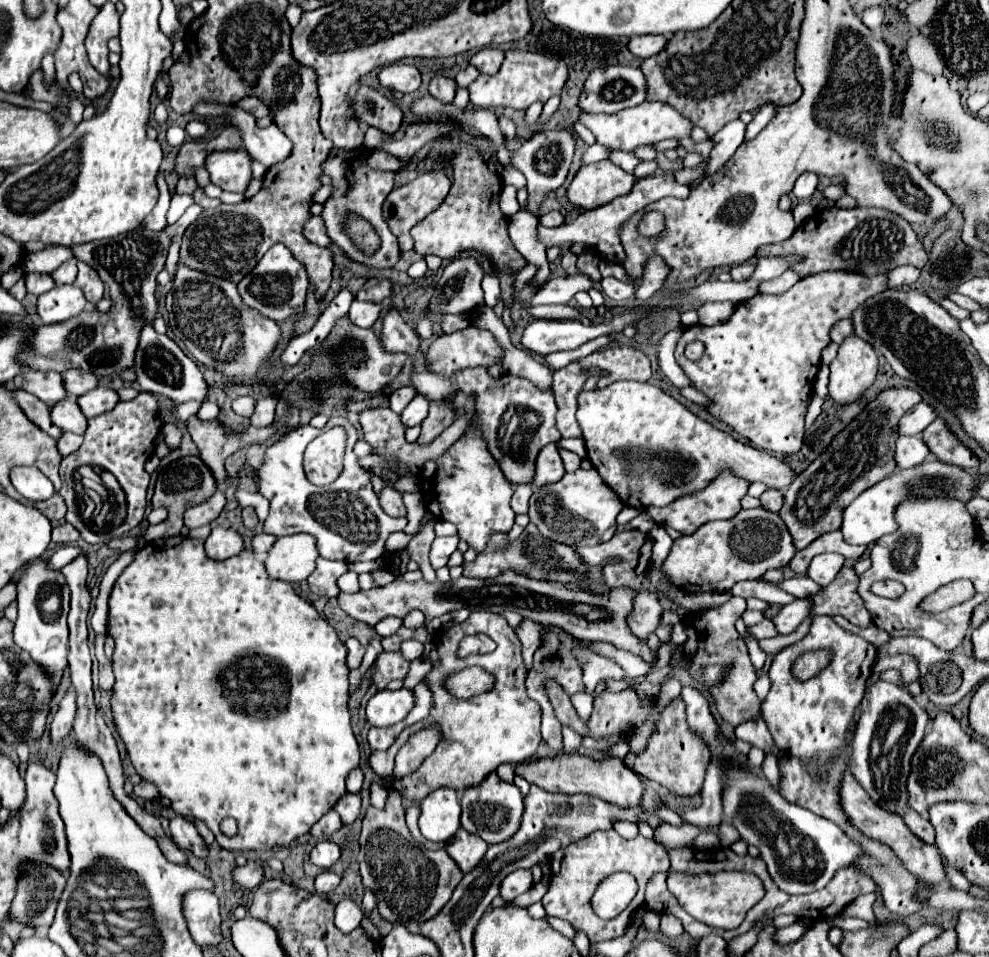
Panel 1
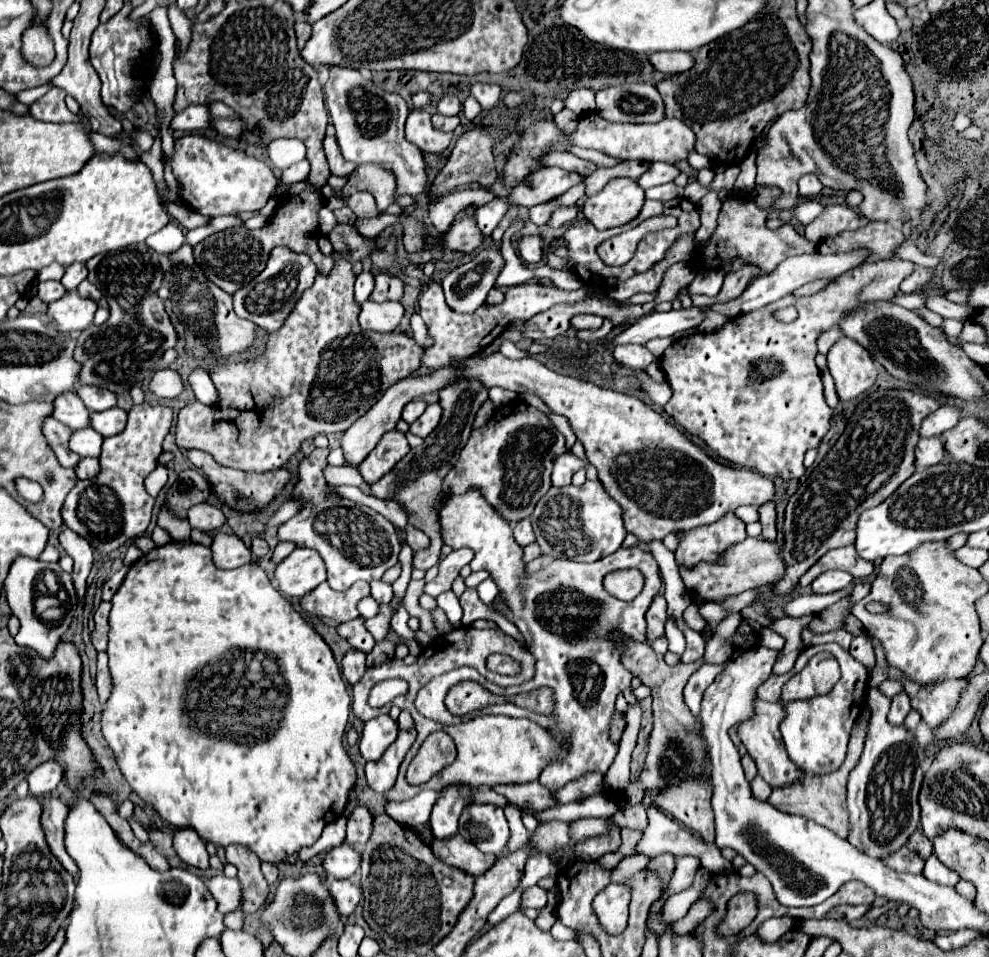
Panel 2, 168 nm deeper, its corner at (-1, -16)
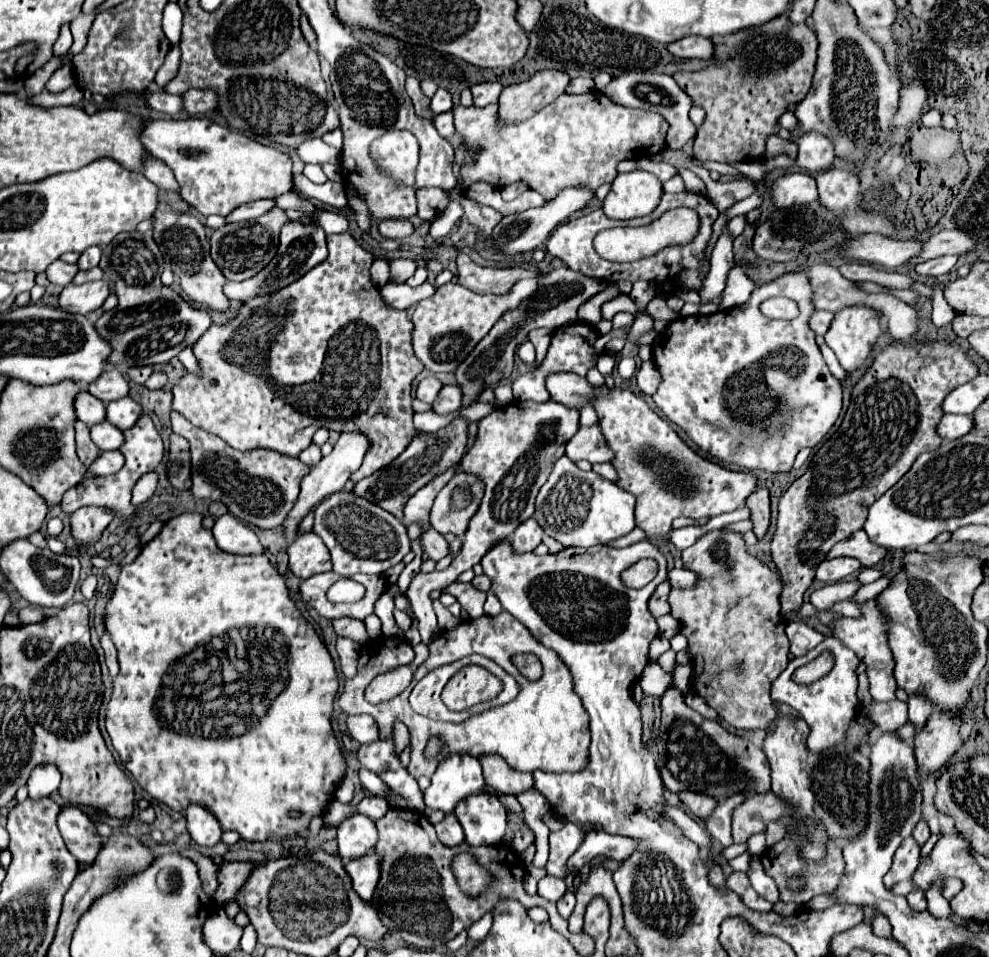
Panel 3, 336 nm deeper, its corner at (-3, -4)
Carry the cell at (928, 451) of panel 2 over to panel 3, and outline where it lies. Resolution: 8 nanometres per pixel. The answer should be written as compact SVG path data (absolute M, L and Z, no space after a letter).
M945 414L937 426L937 434L943 440L957 440L973 428L973 418L963 414Z

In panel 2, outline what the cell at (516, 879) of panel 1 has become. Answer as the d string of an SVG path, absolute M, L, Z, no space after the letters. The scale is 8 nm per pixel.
M533 886L529 890L525 890L523 898L521 898L521 908L537 908L541 910L547 904L547 890Z

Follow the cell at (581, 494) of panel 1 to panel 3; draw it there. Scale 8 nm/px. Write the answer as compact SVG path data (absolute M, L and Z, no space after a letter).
M561 456L549 480L541 486L533 518L539 526L563 546L589 548L595 544L609 544L635 528L635 496L621 490L611 480L579 470L567 456Z

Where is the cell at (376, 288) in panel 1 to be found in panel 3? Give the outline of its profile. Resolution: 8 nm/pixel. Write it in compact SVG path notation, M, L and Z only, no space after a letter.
M397 258L397 260L391 260L389 262L389 280L391 282L407 282L407 278L409 276L413 276L413 272L415 272L415 268L417 268L417 264L415 264L415 260L411 260L411 258Z

